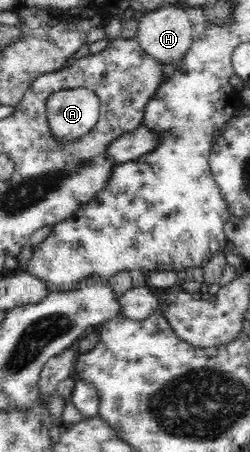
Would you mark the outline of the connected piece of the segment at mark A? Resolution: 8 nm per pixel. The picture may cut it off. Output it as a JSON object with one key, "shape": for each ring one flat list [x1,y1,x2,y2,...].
{"shape":[[85,88,62,89,49,95,45,113,55,142,67,146,91,131,99,115,99,98]]}

